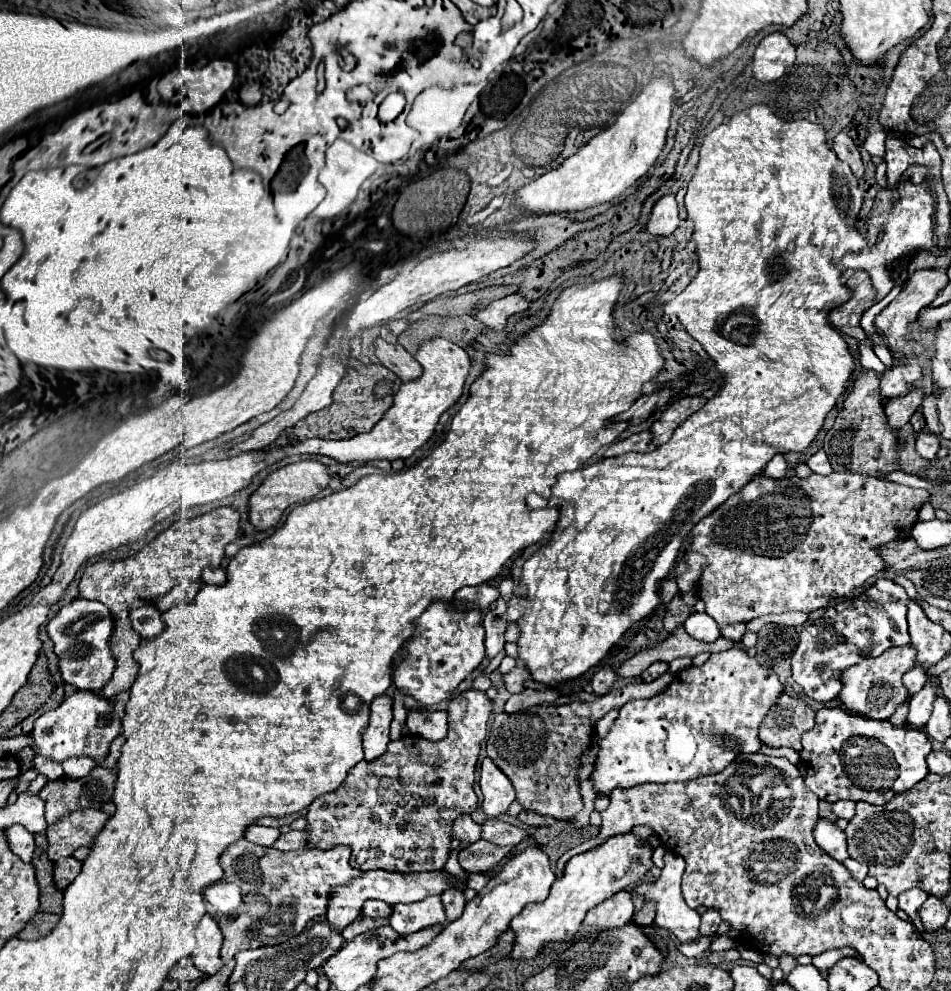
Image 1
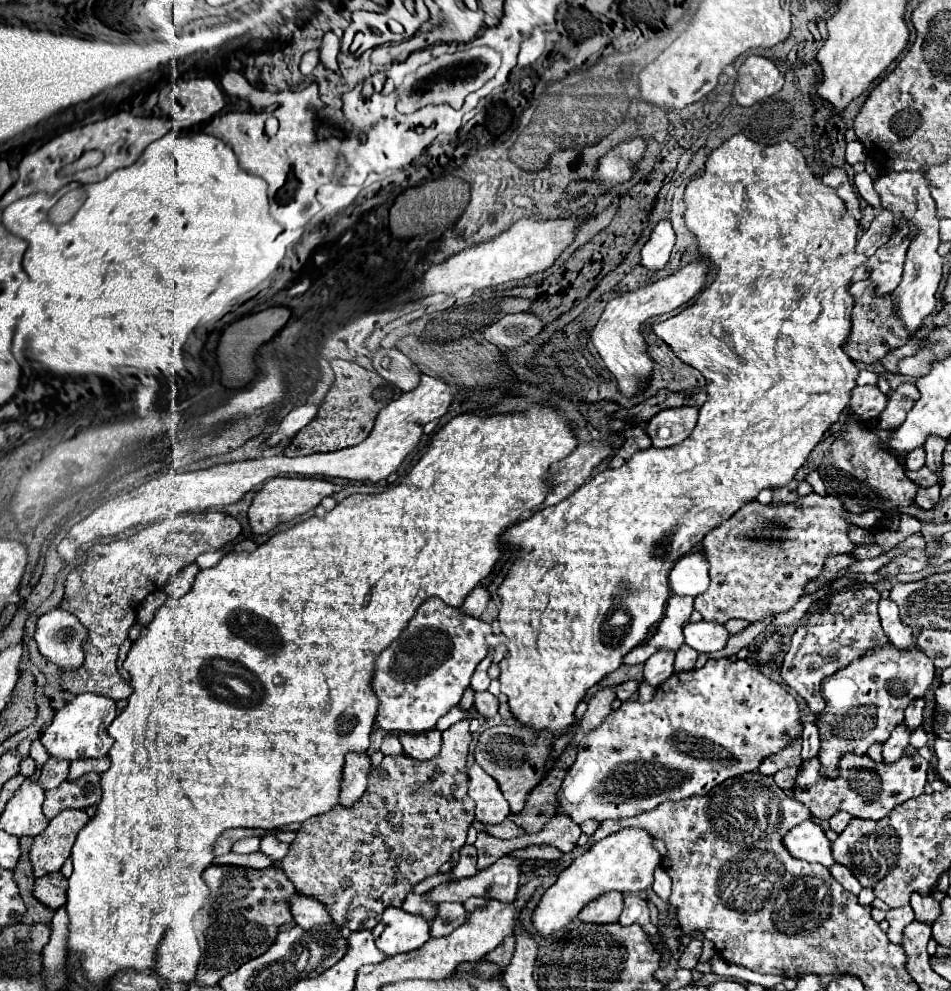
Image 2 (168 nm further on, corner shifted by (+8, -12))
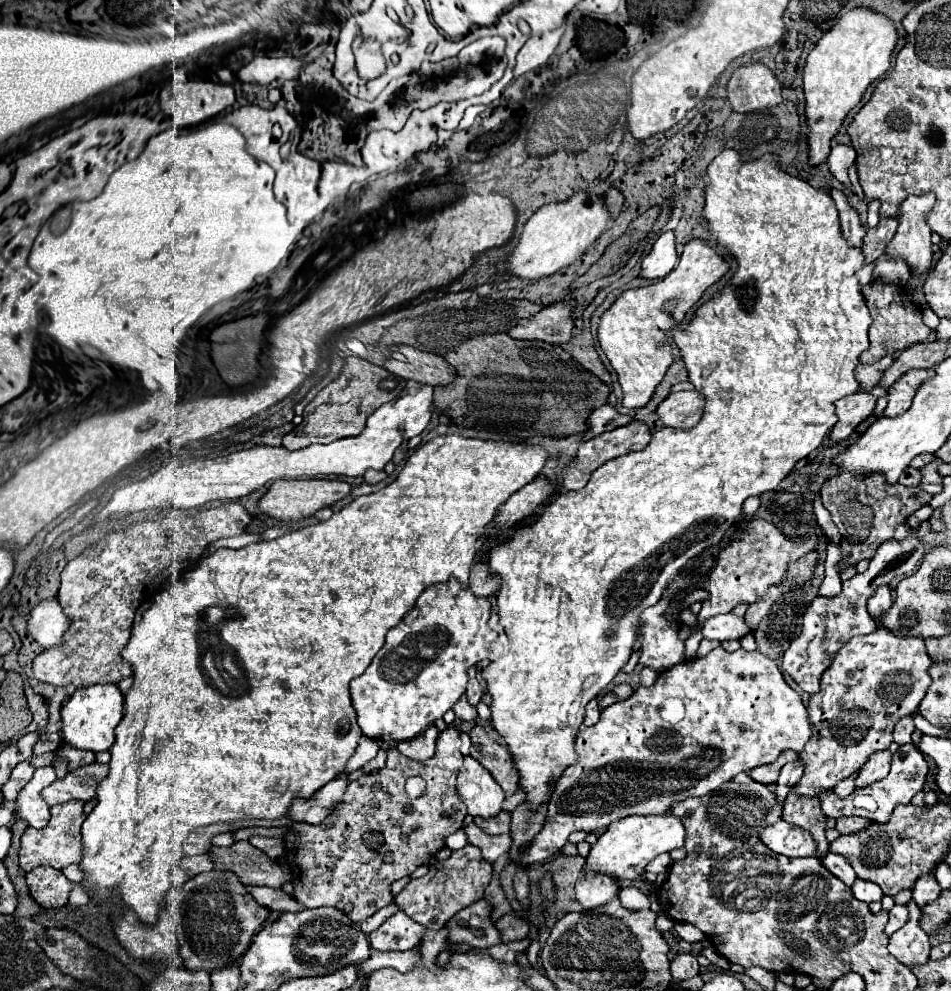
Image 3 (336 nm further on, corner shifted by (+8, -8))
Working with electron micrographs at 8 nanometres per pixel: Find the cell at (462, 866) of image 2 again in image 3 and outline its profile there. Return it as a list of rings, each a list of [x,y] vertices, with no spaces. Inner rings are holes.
[[[467,844],[463,850],[453,852],[449,860],[435,862],[433,867],[433,872],[429,870],[421,878],[413,878],[395,896],[395,902],[403,912],[407,912],[415,922],[423,924],[427,930],[441,930],[447,918],[483,898],[483,890],[491,880],[491,864],[481,858],[481,850],[477,846]]]

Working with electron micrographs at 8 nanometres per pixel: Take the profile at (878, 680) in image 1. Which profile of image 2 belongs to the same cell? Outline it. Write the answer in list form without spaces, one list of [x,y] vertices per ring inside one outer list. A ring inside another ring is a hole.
[[[877,646],[873,652],[853,660],[843,670],[827,676],[821,686],[825,708],[817,716],[821,750],[821,774],[825,778],[837,778],[837,766],[845,754],[865,754],[869,746],[883,744],[893,728],[903,722],[905,708],[925,696],[935,676],[933,662],[919,646],[899,650],[897,646]]]

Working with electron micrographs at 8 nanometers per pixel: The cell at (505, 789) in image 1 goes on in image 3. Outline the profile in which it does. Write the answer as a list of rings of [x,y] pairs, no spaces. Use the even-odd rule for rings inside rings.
[[[465,756],[465,762],[459,770],[457,792],[467,806],[467,812],[481,818],[491,818],[499,814],[505,800],[501,786],[491,778],[489,770],[485,770],[471,756]]]

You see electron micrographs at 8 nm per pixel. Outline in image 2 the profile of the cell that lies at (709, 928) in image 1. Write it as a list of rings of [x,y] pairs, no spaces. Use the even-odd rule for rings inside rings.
[[[691,940],[679,958],[679,966],[693,970],[699,962],[699,956],[701,956],[701,940]]]

